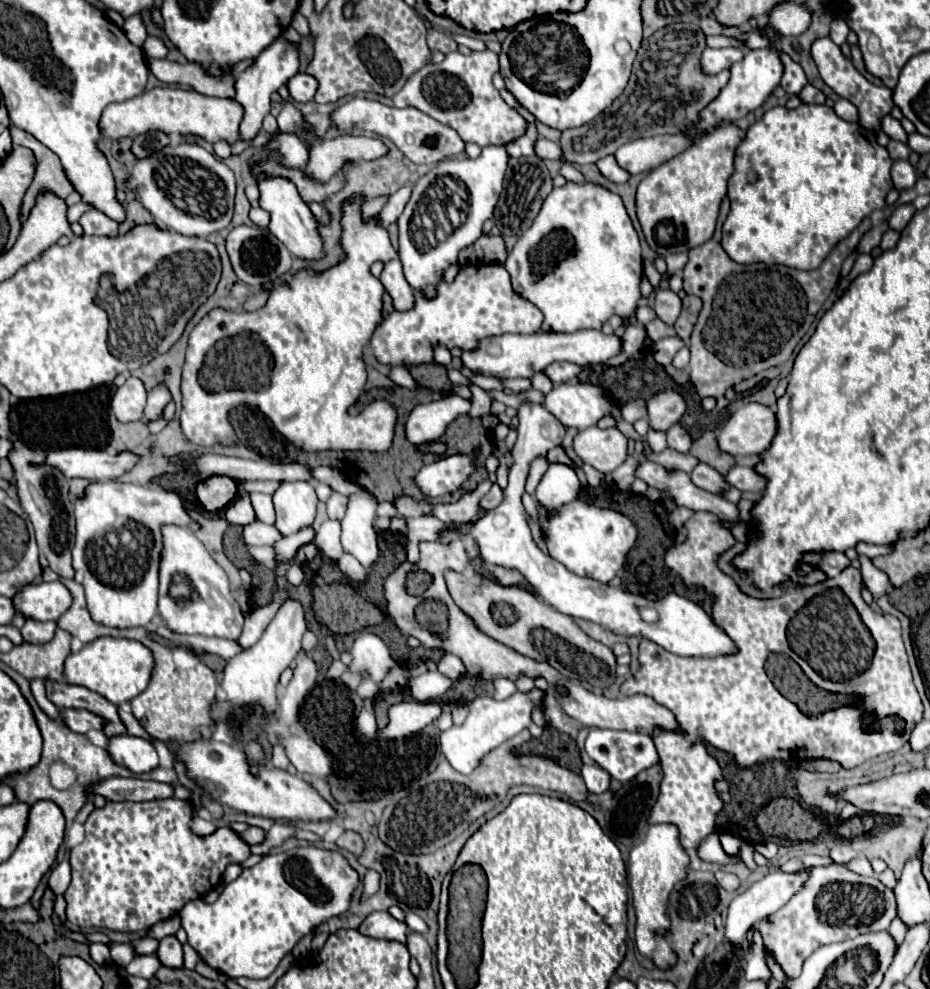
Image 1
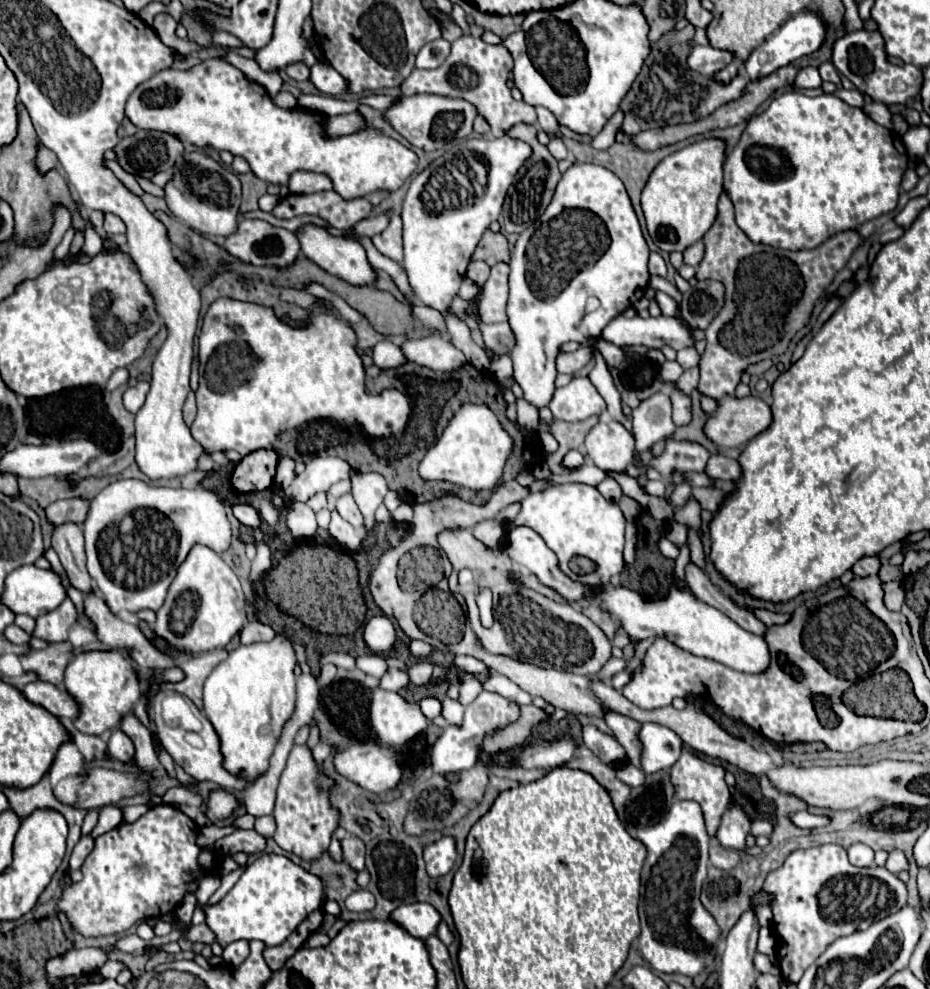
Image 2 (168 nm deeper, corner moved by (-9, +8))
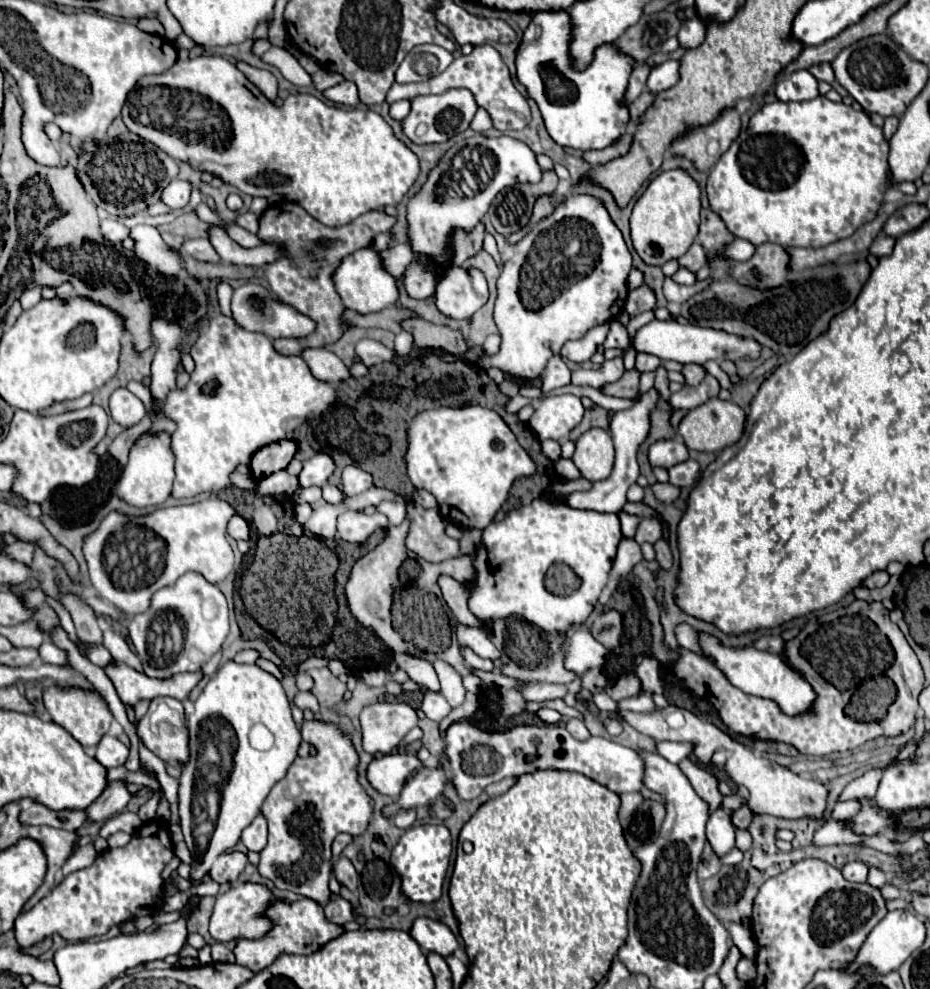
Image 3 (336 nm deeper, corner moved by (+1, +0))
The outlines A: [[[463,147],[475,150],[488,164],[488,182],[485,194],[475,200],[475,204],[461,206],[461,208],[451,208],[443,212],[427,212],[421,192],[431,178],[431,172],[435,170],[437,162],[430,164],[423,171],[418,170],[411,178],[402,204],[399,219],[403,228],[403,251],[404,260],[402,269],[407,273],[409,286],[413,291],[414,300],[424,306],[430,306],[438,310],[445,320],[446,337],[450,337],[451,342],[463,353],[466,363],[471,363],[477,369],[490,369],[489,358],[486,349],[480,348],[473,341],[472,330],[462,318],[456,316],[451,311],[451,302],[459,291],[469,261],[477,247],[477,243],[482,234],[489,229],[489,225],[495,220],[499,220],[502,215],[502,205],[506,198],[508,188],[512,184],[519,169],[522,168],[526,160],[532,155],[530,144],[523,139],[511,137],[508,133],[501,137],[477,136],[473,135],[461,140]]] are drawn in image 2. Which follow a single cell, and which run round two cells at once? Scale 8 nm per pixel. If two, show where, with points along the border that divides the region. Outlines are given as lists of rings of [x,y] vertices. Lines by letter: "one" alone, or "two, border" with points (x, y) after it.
A: one

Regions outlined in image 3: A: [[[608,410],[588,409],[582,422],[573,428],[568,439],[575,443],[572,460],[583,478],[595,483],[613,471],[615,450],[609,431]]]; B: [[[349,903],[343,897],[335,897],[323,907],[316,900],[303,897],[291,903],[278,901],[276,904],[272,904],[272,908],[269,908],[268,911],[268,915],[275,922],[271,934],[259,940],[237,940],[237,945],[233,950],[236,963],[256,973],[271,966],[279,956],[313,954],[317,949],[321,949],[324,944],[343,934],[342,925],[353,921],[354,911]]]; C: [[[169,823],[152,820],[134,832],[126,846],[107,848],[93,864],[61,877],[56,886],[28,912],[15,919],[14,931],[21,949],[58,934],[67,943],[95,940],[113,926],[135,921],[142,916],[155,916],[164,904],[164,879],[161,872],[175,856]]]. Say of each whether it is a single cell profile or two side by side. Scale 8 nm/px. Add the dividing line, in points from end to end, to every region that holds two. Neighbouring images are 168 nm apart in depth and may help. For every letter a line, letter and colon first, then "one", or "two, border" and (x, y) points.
A: two, border (607, 431), (601, 427), (590, 427), (573, 442)
B: two, border (324, 907), (323, 915), (329, 921), (341, 925)
C: one

